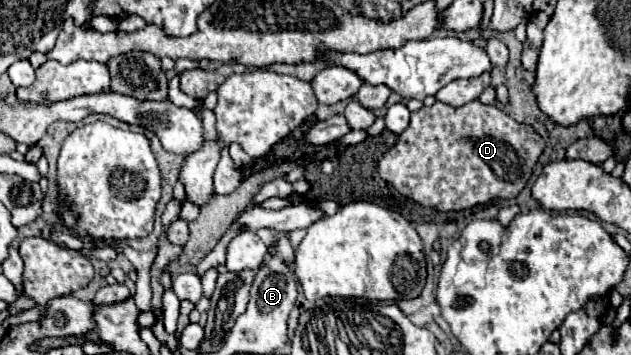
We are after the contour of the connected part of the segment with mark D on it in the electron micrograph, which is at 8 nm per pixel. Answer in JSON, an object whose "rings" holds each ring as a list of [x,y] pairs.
{"rings":[[[474,100],[474,102],[470,102],[470,104],[464,104],[464,106],[460,106],[460,108],[454,108],[454,106],[448,106],[448,104],[444,104],[444,102],[436,102],[434,106],[422,106],[418,112],[412,112],[412,116],[410,116],[410,124],[408,124],[408,128],[398,136],[398,142],[382,156],[382,160],[378,162],[378,172],[380,172],[380,176],[388,182],[388,184],[392,184],[402,196],[406,196],[406,198],[410,198],[410,200],[414,200],[414,202],[418,202],[418,204],[422,204],[422,206],[432,206],[432,208],[438,208],[438,210],[444,210],[444,212],[448,212],[448,210],[466,210],[466,208],[474,208],[474,206],[480,206],[480,204],[488,204],[488,202],[492,202],[492,200],[496,200],[496,198],[504,198],[504,200],[510,200],[510,198],[516,198],[520,192],[522,192],[522,188],[526,186],[526,182],[530,180],[530,176],[532,176],[532,170],[534,170],[534,164],[538,162],[538,156],[542,154],[542,148],[544,148],[544,140],[530,128],[530,126],[526,126],[526,124],[518,124],[514,118],[510,118],[508,114],[504,114],[500,108],[496,108],[496,106],[484,106],[484,104],[480,104],[478,100]]]}

